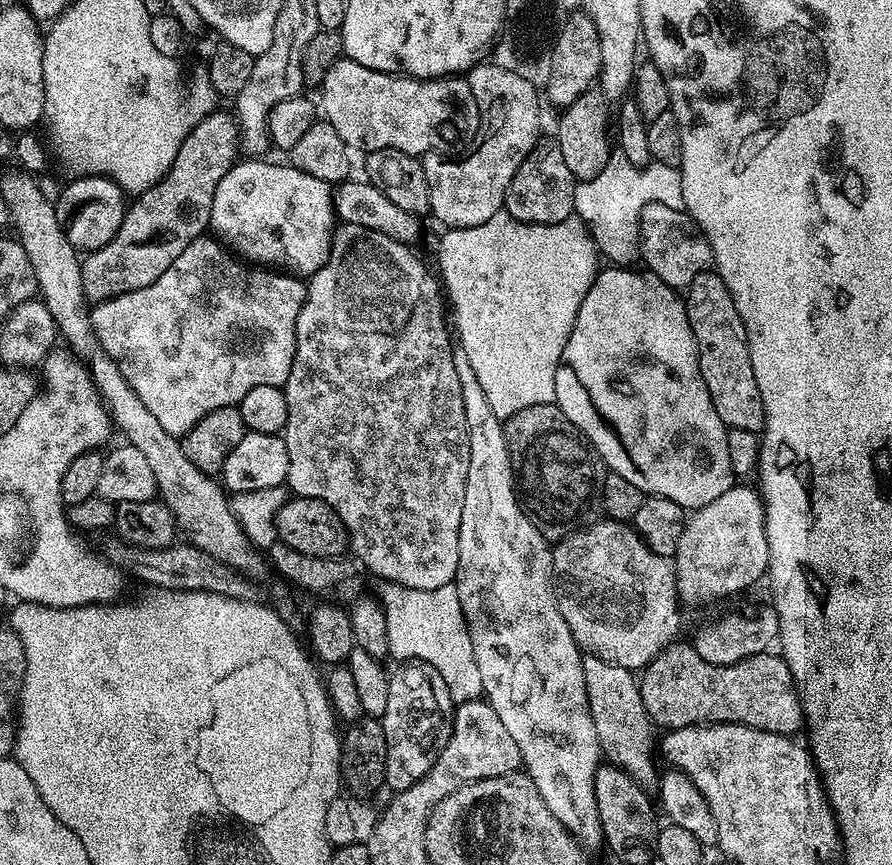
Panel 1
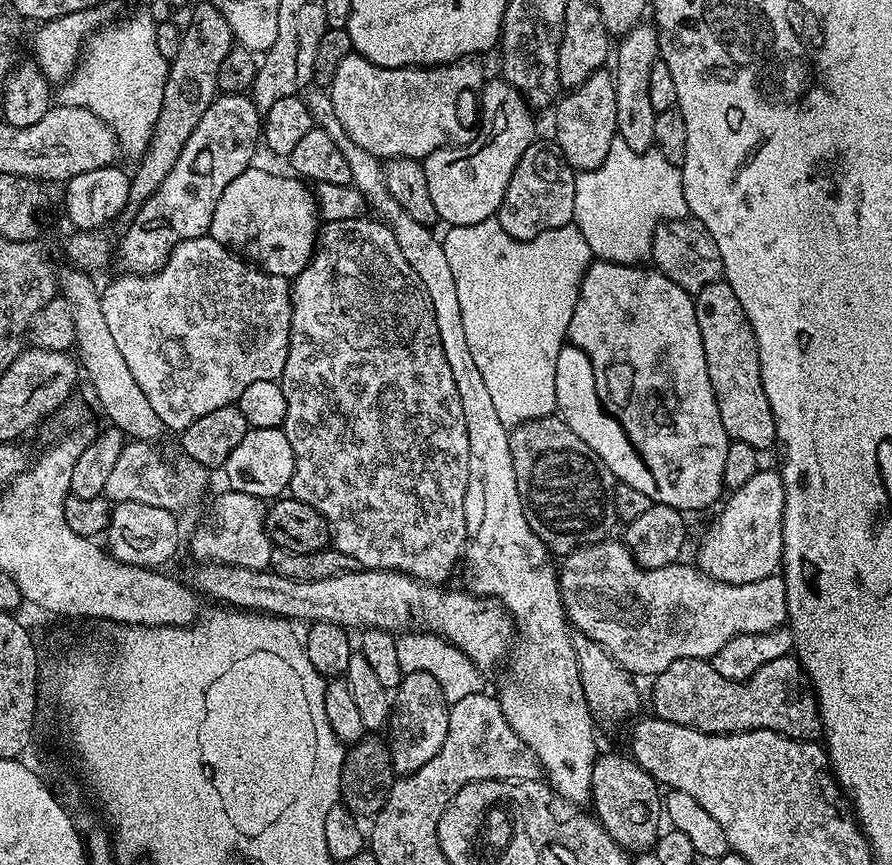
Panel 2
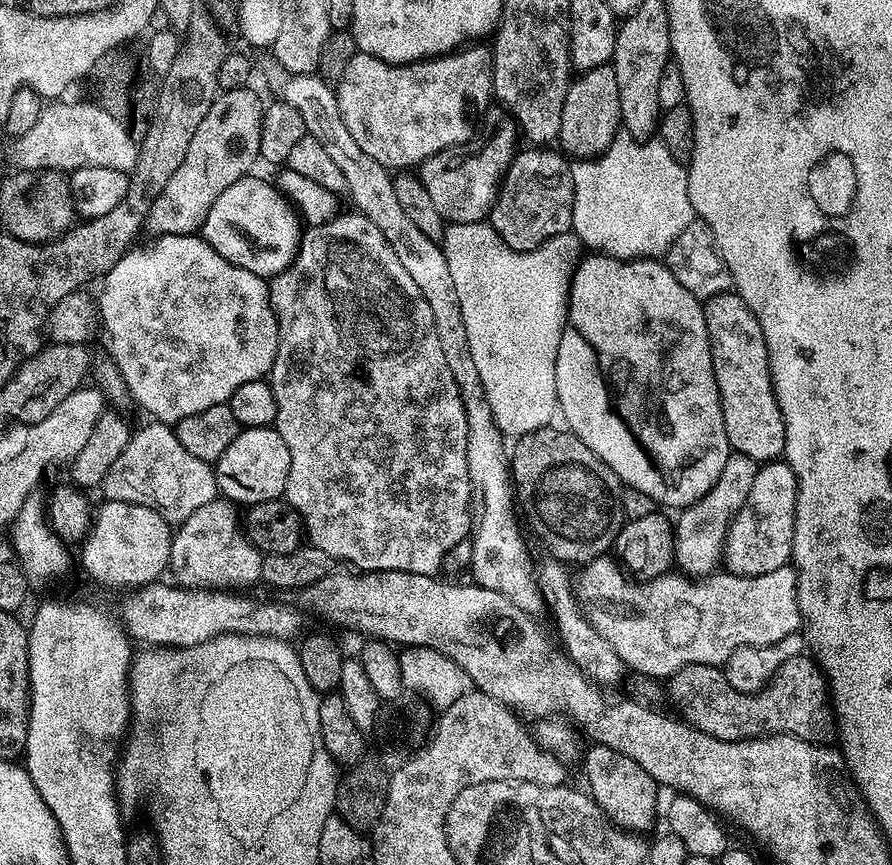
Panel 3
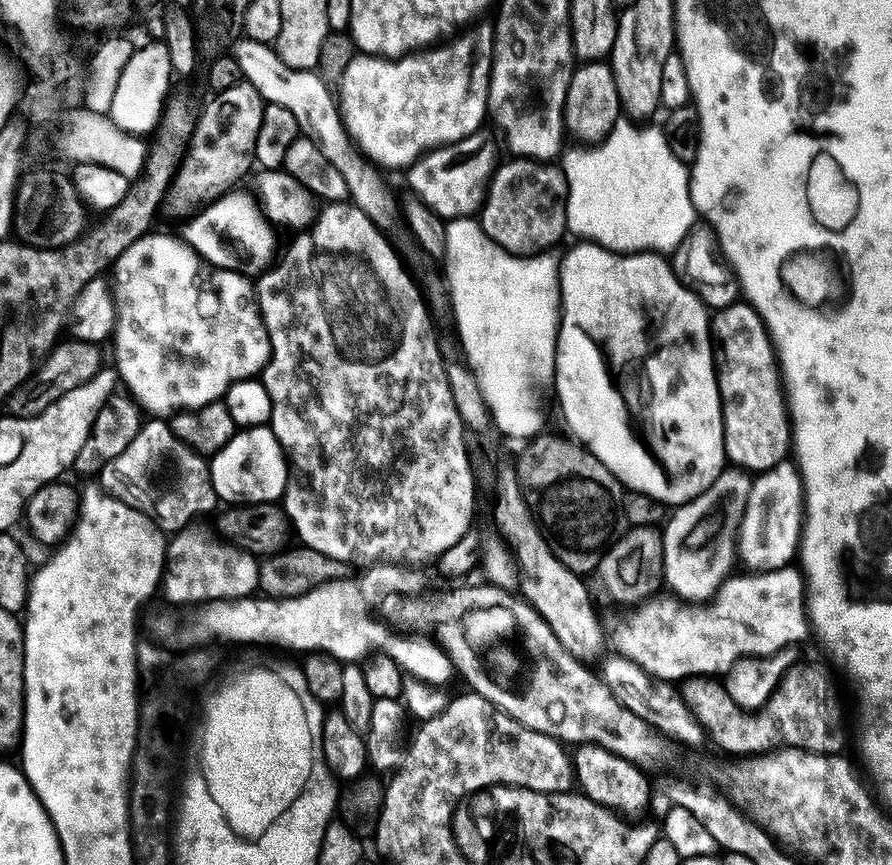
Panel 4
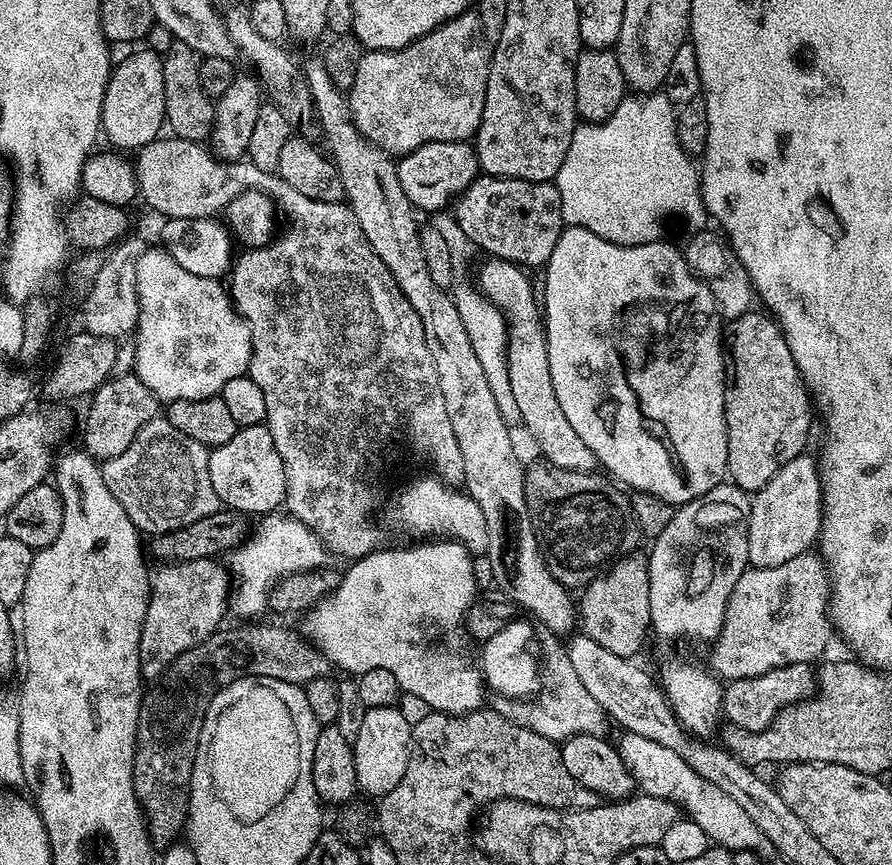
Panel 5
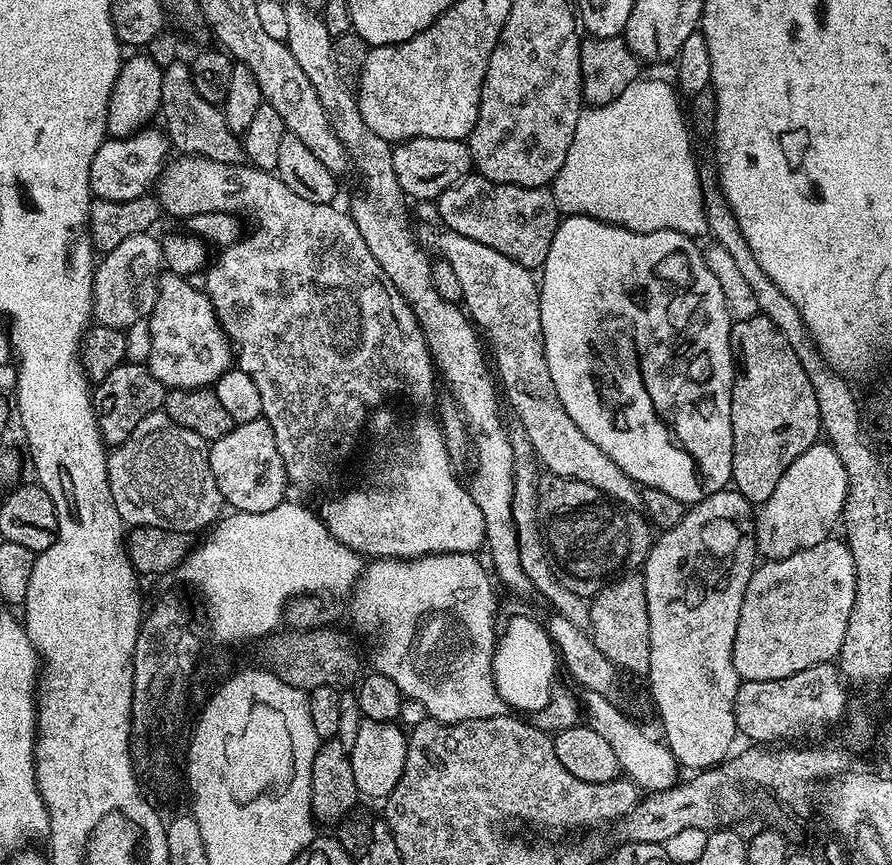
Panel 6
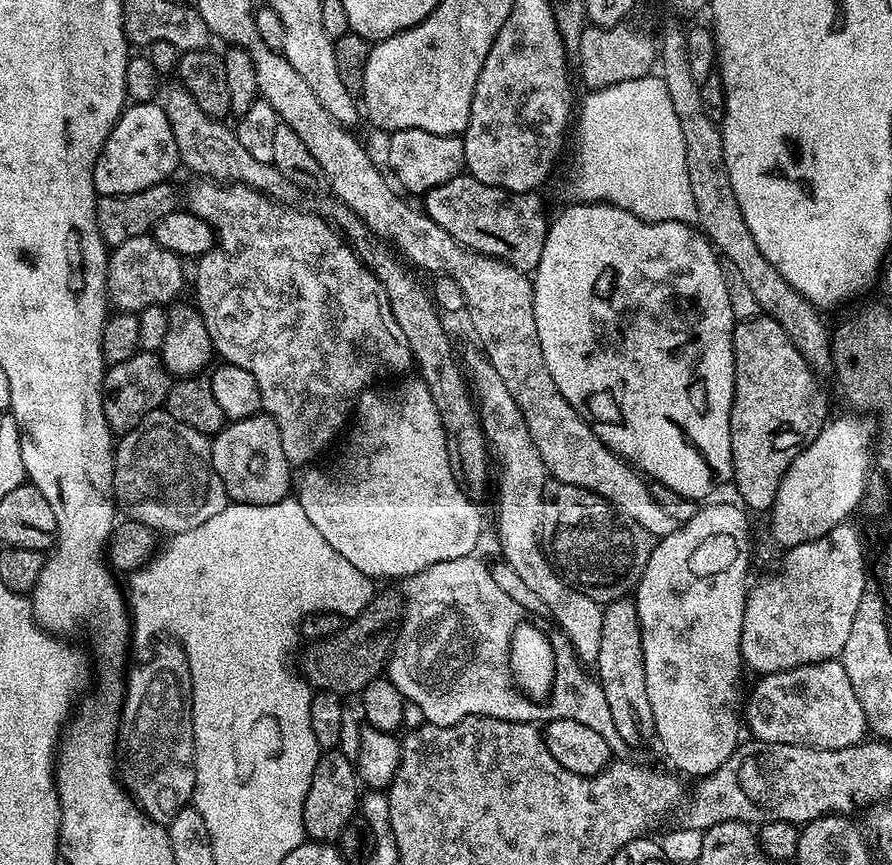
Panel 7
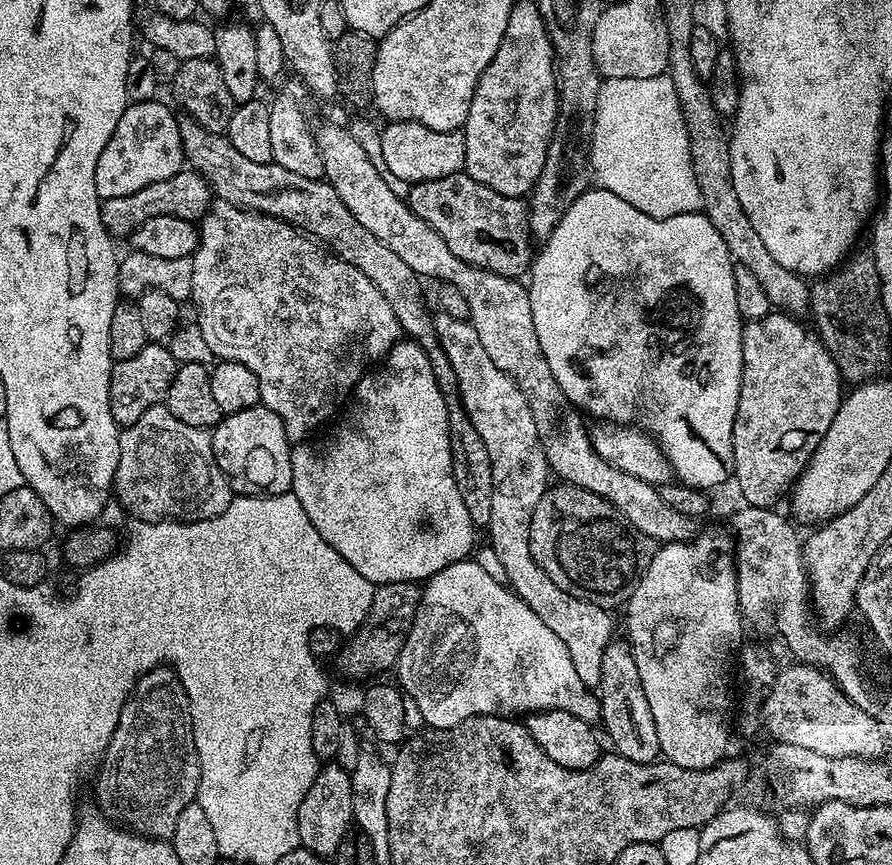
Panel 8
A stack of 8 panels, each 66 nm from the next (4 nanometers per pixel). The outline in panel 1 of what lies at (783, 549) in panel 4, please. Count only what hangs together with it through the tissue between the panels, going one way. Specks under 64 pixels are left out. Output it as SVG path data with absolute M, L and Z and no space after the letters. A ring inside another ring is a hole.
M733 483L726 494L687 517L674 557L676 591L685 605L706 604L722 596L732 596L765 579L768 543L764 502L755 487L747 488L744 484L747 483Z

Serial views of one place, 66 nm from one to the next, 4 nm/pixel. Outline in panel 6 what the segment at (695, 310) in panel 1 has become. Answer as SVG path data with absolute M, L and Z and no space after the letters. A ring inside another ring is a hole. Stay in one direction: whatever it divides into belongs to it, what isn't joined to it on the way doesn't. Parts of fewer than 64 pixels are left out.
M763 314L745 316L737 319L732 326L729 342L738 365L735 373L735 384L732 388L730 402L730 426L733 428L733 470L731 487L743 494L748 503L759 506L774 494L774 486L778 486L778 478L811 444L817 443L822 436L822 413L818 406L818 398L814 394L814 386L802 370L802 362L798 362L798 354L786 342L786 338Z

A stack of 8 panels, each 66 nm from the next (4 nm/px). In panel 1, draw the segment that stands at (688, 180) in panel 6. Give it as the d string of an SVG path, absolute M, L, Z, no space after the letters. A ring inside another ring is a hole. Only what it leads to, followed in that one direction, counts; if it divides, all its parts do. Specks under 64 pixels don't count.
M619 150L609 155L602 174L579 181L574 194L575 215L590 230L597 253L616 266L632 266L641 259L640 216L652 204L685 207L679 168L655 162L639 168L631 165Z

